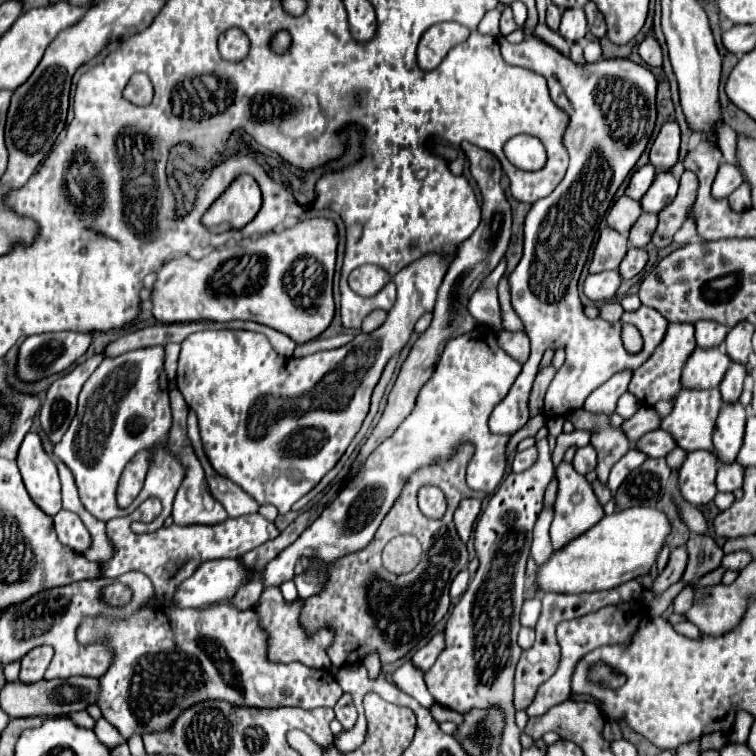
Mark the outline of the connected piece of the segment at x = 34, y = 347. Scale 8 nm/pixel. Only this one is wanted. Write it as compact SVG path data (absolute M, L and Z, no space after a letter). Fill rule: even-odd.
M47 332L43 336L29 336L21 348L19 348L19 376L25 382L33 382L39 378L45 378L49 374L65 370L69 364L73 364L79 356L85 354L87 346L91 344L91 332Z

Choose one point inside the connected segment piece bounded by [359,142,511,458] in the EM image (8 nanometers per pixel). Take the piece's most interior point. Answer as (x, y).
(477, 257)

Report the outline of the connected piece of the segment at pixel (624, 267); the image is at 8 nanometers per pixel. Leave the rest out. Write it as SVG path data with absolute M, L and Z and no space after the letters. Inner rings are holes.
M629 248L627 256L623 258L623 262L619 266L619 272L623 278L633 278L645 268L645 264L647 264L647 250Z

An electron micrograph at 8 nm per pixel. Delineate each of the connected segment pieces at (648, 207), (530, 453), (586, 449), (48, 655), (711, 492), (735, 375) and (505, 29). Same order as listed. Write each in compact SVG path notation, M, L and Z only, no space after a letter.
M659 172L647 194L641 198L645 212L661 212L677 196L677 178L671 172Z
M535 446L527 448L523 452L517 452L515 460L513 460L513 472L523 472L523 470L531 468L531 464L537 460L537 456L539 456L539 452Z
M591 444L589 446L583 446L583 448L579 448L577 452L575 452L575 458L573 458L573 468L579 472L579 474L587 474L587 472L591 472L593 468L595 468L595 464L597 464L597 452L595 452L595 448L591 448Z
M37 646L29 654L23 656L21 660L21 674L19 680L25 682L37 682L43 678L49 662L53 658L53 648L51 646Z
M695 450L679 468L679 490L683 500L693 506L703 506L715 498L717 458L709 450Z
M731 364L731 368L727 370L727 376L723 378L723 382L719 386L721 400L725 404L733 404L733 402L739 400L741 388L743 388L743 378L745 378L745 366Z
M505 6L503 14L501 14L501 34L503 34L503 36L507 36L507 34L511 34L513 30L517 30L517 24L513 22L511 8L509 8L509 6Z

